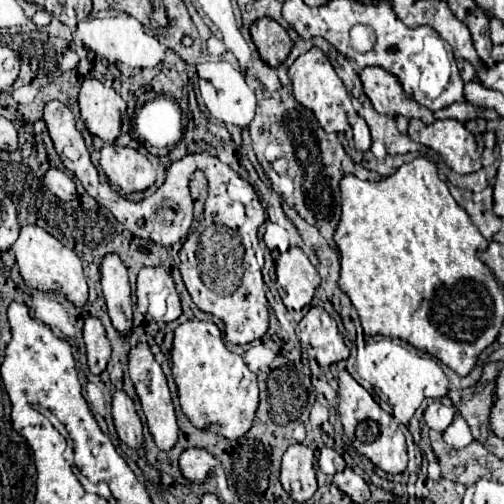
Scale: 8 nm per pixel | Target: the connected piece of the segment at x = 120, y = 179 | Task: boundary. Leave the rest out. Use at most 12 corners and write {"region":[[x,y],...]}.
{"region":[[108,144],[100,166],[126,194],[156,182],[156,170],[134,148]]}

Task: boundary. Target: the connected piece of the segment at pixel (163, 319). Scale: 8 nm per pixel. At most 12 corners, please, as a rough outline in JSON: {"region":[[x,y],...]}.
{"region":[[160,266],[138,272],[138,310],[158,324],[182,314]]}

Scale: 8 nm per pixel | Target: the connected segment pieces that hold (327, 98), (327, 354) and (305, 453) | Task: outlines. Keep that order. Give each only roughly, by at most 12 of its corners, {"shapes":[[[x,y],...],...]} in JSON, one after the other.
{"shapes":[[[310,48],[290,66],[294,98],[326,132],[370,148],[328,56]],[[310,308],[296,336],[322,368],[348,358],[338,324]],[[290,446],[280,482],[294,500],[306,502],[318,488],[314,450]]]}

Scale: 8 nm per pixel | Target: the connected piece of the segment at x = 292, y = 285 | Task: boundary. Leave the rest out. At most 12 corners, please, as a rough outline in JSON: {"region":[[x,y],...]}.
{"region":[[302,248],[276,262],[277,288],[290,312],[306,308],[320,274]]}

